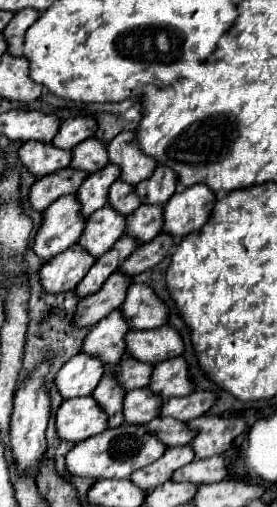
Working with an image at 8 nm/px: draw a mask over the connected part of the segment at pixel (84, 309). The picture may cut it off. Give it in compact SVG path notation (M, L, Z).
M114 272L114 276L110 276L110 280L106 280L106 284L96 294L86 296L82 304L78 304L78 324L94 326L112 310L118 310L118 306L126 300L126 290L130 284L130 276Z

